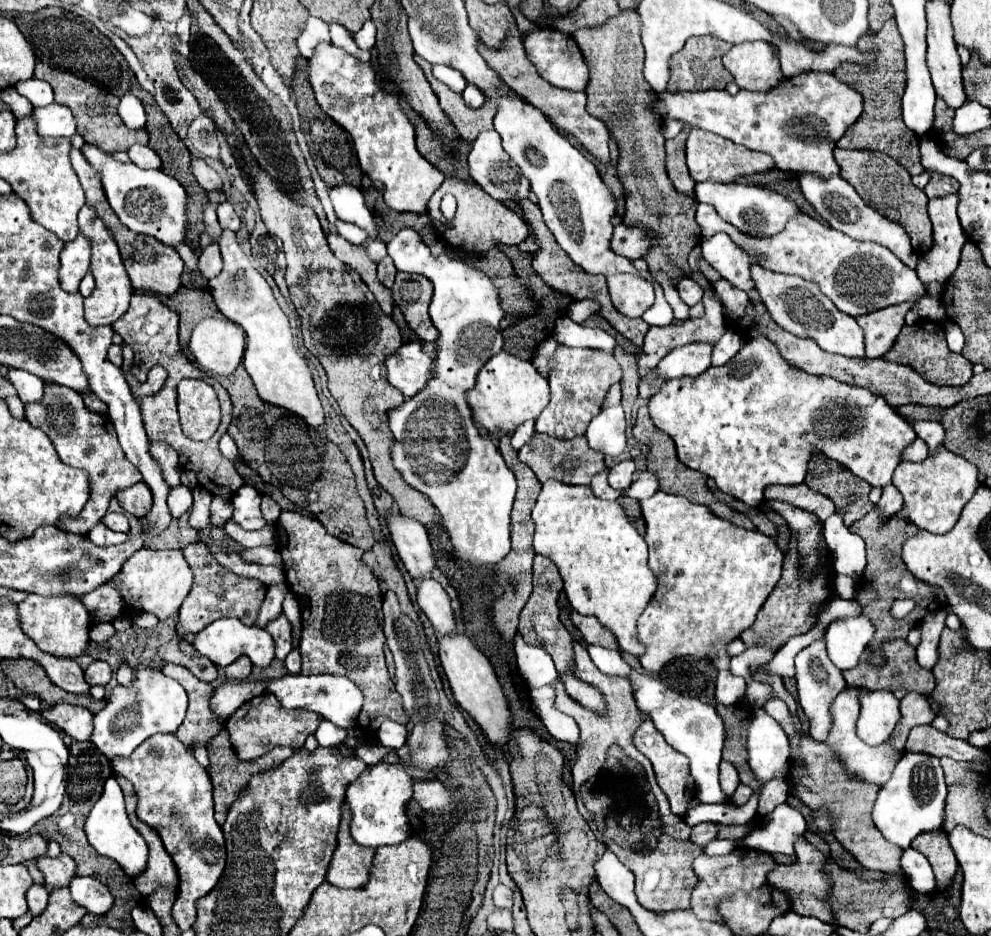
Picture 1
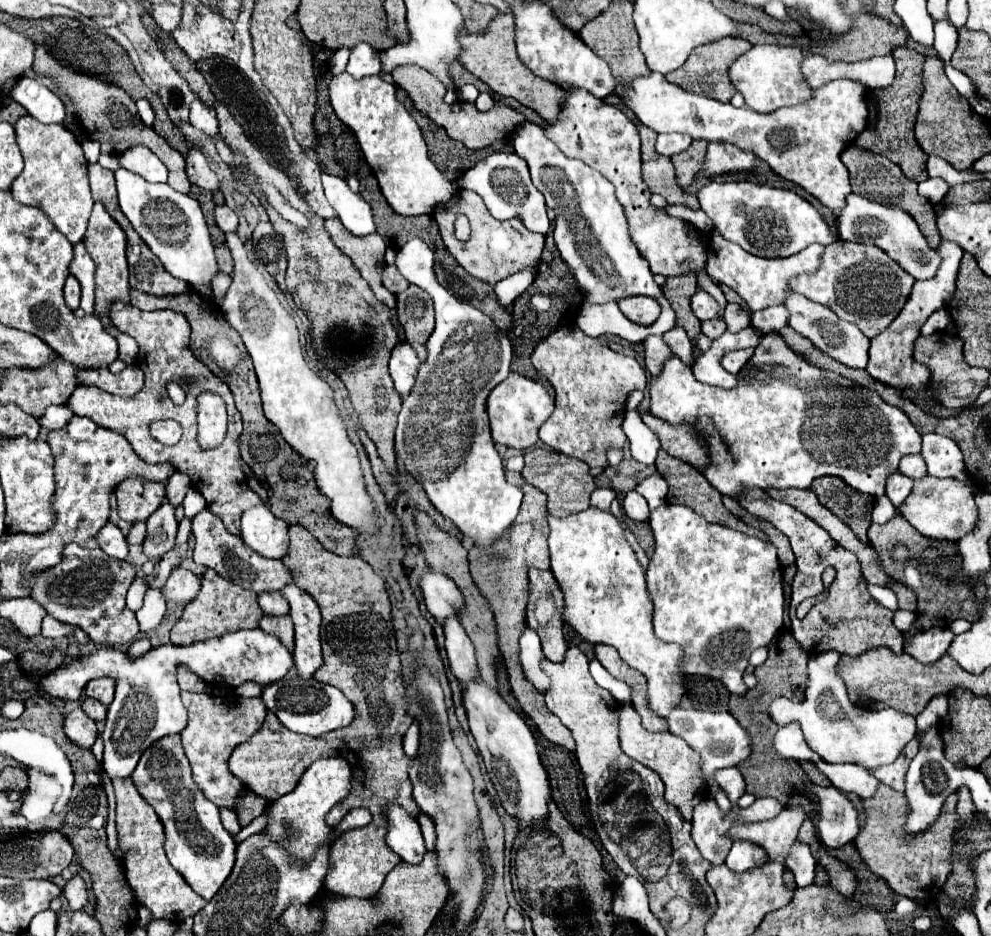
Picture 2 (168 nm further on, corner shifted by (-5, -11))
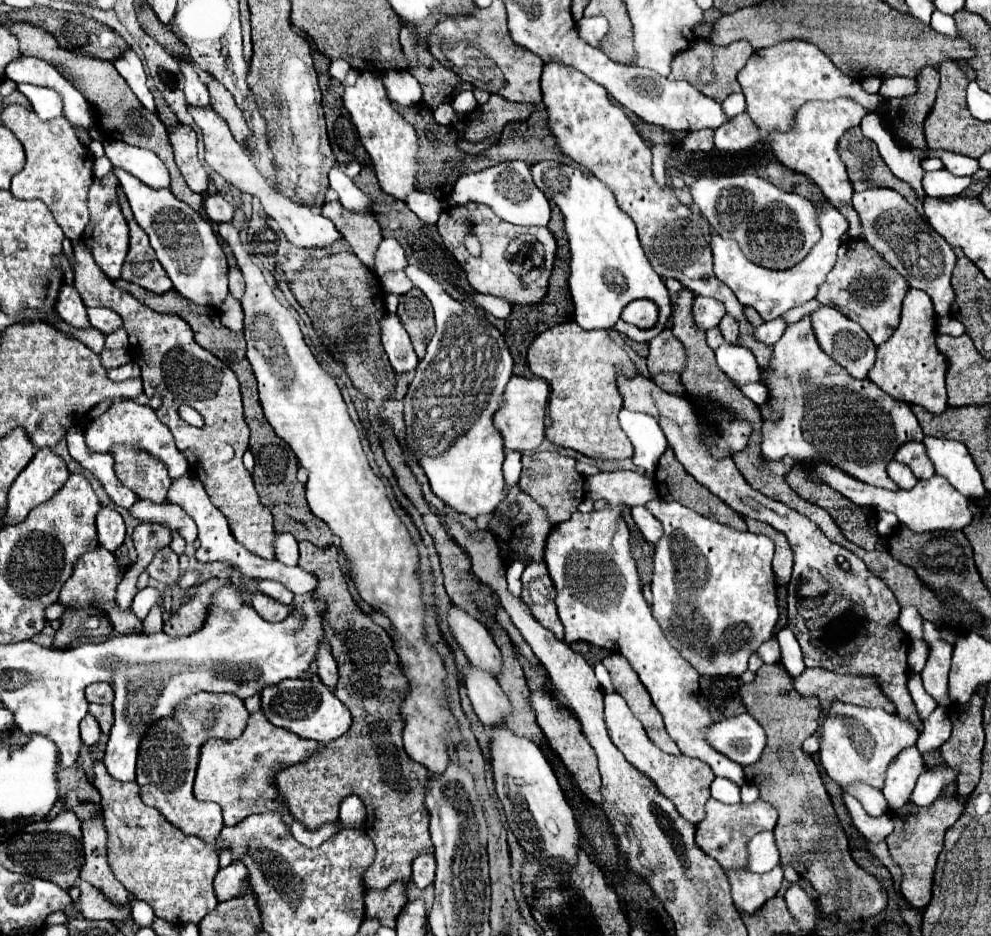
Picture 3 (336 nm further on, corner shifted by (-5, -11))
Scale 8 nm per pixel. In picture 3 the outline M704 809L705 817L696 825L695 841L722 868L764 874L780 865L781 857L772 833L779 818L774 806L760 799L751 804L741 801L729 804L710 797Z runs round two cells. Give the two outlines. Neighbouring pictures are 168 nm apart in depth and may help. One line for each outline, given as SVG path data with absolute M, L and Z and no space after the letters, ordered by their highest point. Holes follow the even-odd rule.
M710 797L704 809L705 817L696 825L696 844L725 870L745 869L747 842L758 832L772 831L779 818L776 808L760 799L751 804L741 801L729 804Z
M772 831L758 832L746 844L746 872L764 874L780 865L781 857Z

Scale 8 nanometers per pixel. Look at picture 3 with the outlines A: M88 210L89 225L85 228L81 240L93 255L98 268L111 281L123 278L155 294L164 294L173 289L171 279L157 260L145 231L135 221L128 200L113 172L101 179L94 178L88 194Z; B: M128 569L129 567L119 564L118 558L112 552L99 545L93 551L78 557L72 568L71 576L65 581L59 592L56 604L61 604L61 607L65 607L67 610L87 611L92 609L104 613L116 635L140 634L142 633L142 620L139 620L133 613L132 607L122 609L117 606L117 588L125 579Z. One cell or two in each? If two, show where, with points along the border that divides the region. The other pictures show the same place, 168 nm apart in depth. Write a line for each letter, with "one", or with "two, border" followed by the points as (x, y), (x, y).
A: two, border (117, 184), (114, 190), (116, 200), (129, 229), (128, 249), (121, 267), (121, 277)
B: one

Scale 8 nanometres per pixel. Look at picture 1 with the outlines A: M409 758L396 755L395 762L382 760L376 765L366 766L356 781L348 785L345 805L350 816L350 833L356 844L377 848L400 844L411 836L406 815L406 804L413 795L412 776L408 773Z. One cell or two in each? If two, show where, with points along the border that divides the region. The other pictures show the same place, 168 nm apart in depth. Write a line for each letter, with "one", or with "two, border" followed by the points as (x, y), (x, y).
A: one

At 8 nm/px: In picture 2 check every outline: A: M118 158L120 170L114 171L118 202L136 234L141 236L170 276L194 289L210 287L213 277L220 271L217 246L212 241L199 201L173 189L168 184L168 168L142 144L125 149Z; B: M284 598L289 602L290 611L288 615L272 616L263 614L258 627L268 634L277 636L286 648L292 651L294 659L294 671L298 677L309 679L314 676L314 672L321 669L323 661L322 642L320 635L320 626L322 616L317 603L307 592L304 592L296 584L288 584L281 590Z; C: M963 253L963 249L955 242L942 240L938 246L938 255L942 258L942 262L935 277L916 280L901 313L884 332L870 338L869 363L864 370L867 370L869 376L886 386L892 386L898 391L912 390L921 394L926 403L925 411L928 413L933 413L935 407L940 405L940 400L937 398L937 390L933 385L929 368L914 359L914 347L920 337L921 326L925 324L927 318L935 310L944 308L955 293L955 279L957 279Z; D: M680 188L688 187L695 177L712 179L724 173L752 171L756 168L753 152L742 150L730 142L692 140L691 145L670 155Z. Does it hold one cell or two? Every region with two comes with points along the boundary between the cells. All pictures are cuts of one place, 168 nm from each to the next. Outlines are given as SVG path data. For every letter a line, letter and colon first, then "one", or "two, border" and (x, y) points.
A: two, border (120, 170), (123, 169), (137, 173), (149, 182), (167, 183)
B: two, border (287, 615), (291, 618), (294, 631), (292, 651)
C: one
D: two, border (708, 143), (705, 148), (705, 159), (697, 171), (697, 175)

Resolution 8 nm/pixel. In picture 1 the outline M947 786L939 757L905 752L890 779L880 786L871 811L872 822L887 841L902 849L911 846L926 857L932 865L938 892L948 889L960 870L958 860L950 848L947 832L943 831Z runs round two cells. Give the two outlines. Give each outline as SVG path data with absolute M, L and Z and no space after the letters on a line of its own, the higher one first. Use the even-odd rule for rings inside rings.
M905 752L890 779L878 790L871 811L872 822L887 841L908 849L921 833L943 829L947 786L939 757Z
M943 829L921 833L913 839L911 848L921 853L932 865L938 892L948 889L958 870L958 860L950 848L947 832Z

